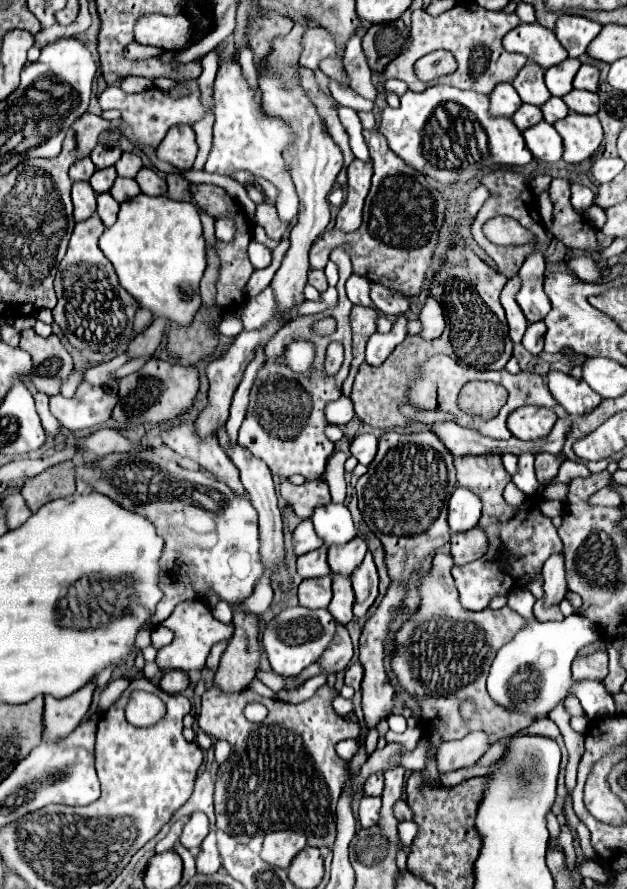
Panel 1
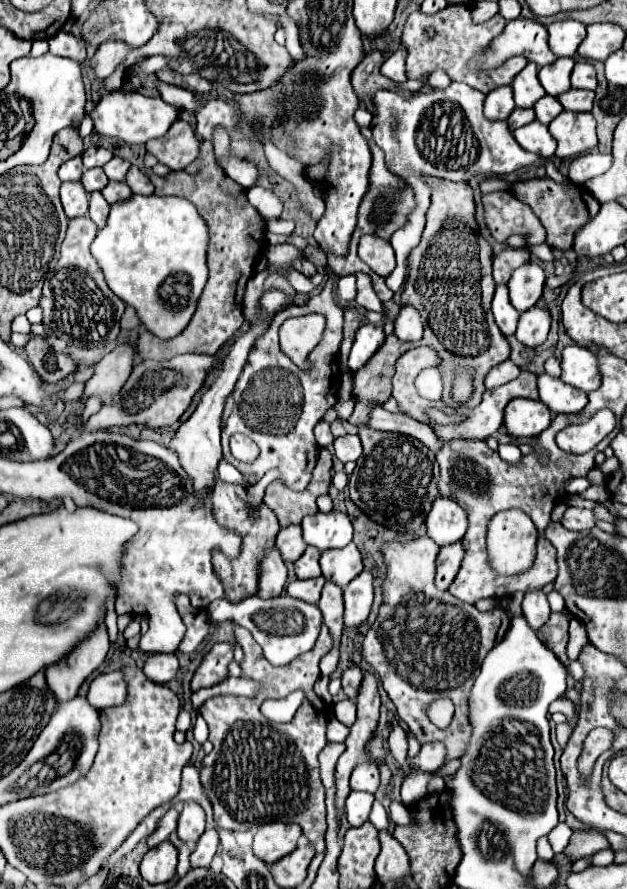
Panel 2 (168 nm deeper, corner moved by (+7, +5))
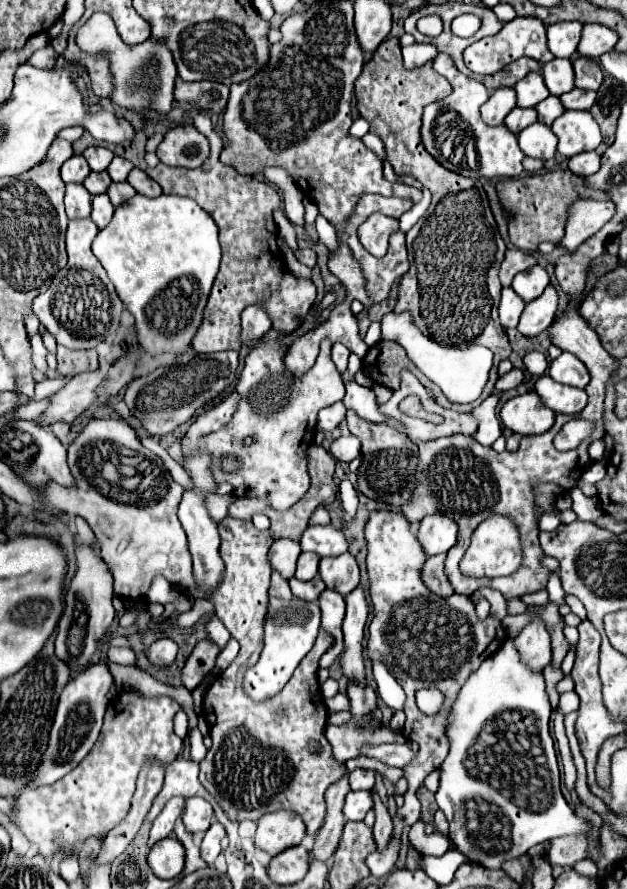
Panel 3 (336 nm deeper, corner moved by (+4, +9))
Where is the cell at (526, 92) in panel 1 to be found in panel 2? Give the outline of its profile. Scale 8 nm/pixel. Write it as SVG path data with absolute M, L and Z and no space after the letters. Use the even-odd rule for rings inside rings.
M527 63L527 67L513 79L511 89L513 89L517 107L533 107L545 95L543 87L537 79L537 65Z

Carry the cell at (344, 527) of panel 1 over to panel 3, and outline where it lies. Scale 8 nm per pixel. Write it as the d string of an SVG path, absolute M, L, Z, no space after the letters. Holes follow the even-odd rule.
M334 525L308 527L302 533L300 547L302 547L302 551L312 551L318 557L336 557L336 555L342 555L348 551L348 543L346 543L342 531L336 529Z

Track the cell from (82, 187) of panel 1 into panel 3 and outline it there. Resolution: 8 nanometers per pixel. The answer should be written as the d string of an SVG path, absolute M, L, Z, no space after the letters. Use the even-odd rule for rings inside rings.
M82 183L66 185L66 215L68 215L68 219L90 217L90 203L92 203L92 195L86 191L86 187Z

